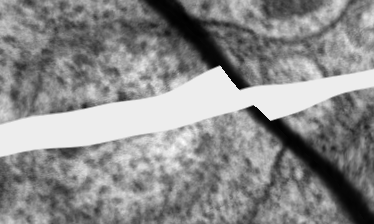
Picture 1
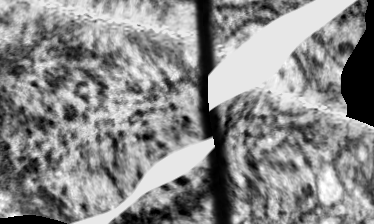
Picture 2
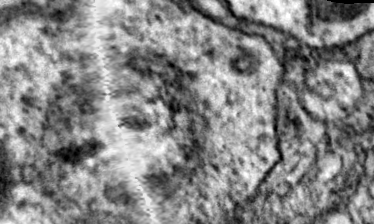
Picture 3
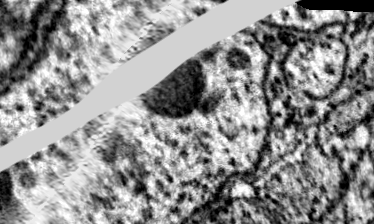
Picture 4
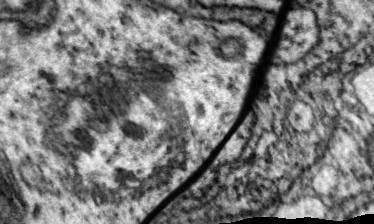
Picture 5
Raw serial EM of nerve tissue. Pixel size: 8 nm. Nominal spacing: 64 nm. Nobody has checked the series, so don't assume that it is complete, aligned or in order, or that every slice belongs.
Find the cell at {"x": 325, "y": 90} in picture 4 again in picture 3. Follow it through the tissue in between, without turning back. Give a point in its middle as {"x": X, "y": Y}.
{"x": 348, "y": 87}

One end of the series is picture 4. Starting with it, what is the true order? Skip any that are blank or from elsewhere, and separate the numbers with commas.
4, 5, 3, 1, 2

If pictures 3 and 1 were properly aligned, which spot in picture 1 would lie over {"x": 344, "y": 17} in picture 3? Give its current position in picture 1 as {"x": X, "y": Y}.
{"x": 306, "y": 8}

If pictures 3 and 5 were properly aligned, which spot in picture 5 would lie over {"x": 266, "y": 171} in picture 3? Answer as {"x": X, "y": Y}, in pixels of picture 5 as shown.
{"x": 248, "y": 136}

